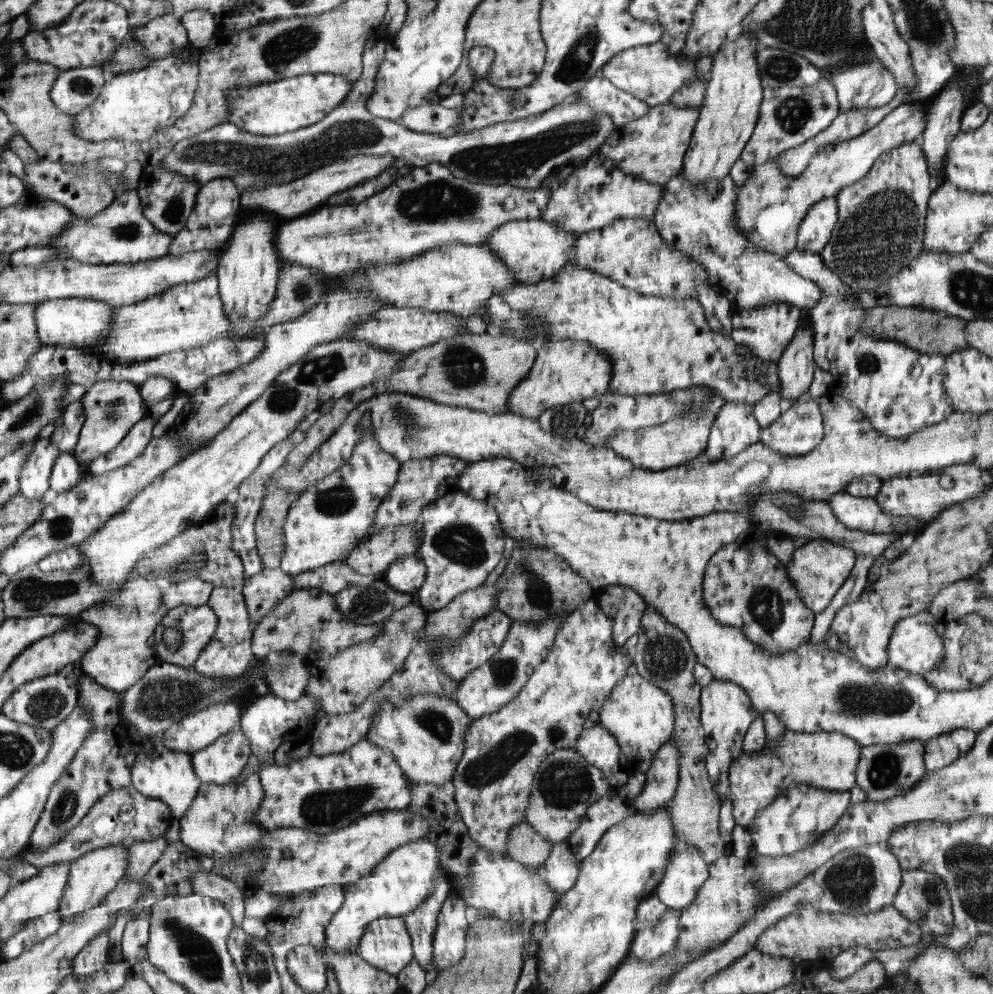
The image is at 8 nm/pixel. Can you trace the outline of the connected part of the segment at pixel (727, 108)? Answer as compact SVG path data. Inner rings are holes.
M742 32L723 43L712 56L713 65L699 109L699 120L681 169L688 181L704 183L708 179L726 177L751 140L764 98L763 80L756 59L756 48L760 46L754 33Z

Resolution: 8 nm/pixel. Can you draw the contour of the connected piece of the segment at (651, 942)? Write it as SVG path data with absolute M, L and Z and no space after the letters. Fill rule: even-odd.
M667 907L666 913L652 928L644 928L632 943L632 954L644 961L654 961L675 948L681 934L680 911Z

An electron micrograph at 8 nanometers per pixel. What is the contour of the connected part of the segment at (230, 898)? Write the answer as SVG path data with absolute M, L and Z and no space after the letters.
M194 871L190 877L193 892L220 900L224 908L230 910L235 917L236 927L241 927L244 922L244 898L246 892L228 878L217 872Z

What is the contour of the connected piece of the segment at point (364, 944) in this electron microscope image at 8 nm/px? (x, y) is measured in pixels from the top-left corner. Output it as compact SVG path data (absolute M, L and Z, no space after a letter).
M383 917L374 920L366 927L363 938L360 939L357 954L368 964L375 965L376 968L383 969L384 972L398 974L412 960L411 934L406 932L402 917Z

